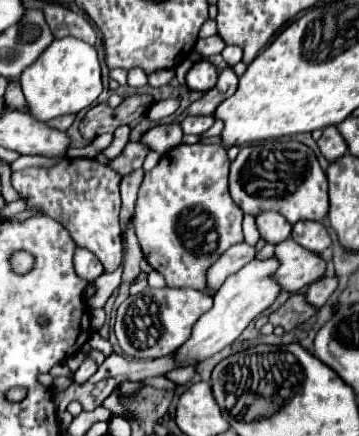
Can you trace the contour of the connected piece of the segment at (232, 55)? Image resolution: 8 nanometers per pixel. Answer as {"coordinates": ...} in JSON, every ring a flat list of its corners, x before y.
{"coordinates":[[225,46,225,50,223,50,221,54,223,54,223,58,225,58,225,62,227,62,229,66,235,66,235,64,241,62,241,58,243,58,243,50,237,48,237,46]]}

